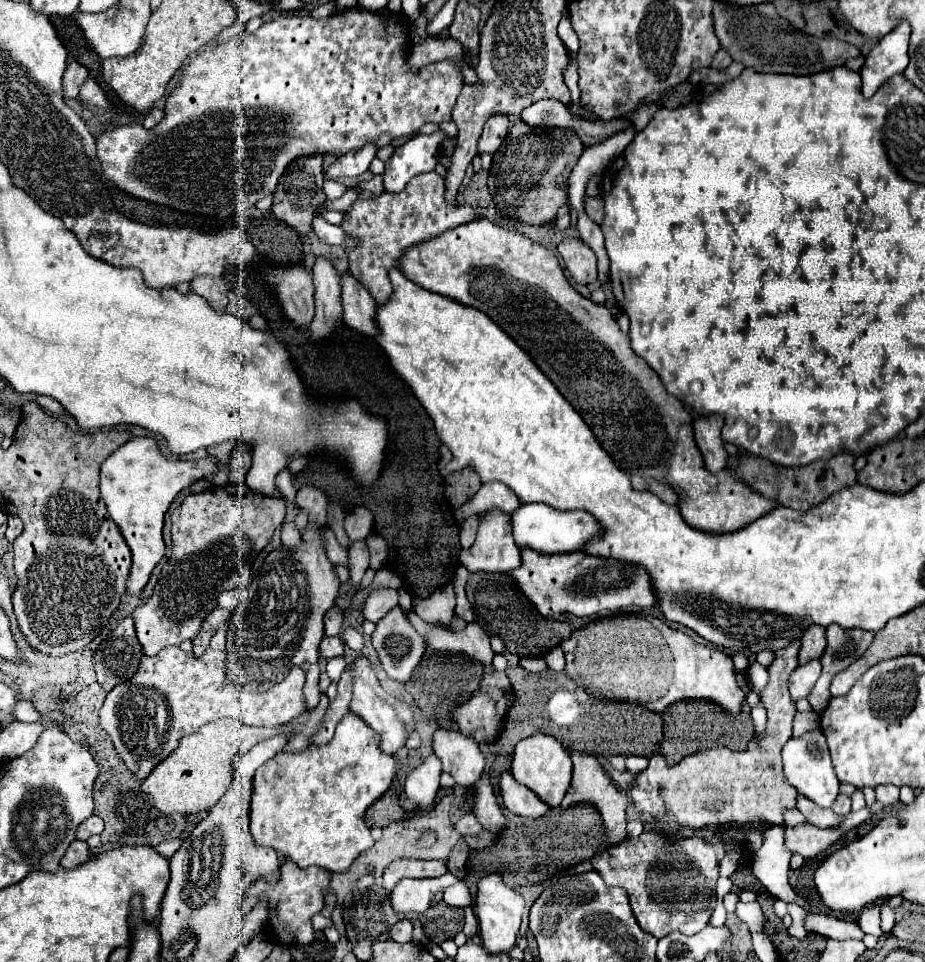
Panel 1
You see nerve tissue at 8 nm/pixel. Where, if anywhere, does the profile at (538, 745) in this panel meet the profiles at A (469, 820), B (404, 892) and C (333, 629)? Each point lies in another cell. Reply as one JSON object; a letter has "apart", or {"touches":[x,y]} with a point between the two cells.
{"A":"apart","B":"apart","C":"apart"}

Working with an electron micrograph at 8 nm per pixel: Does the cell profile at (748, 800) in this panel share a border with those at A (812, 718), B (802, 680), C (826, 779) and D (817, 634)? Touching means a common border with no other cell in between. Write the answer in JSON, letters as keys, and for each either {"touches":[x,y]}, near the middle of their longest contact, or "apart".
{"A":{"touches":[791,723]},"B":{"touches":[787,685]},"C":{"touches":[784,772]},"D":{"touches":[797,652]}}

